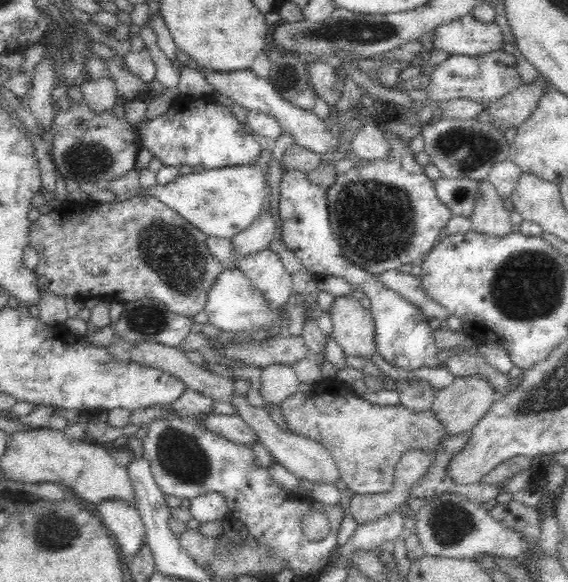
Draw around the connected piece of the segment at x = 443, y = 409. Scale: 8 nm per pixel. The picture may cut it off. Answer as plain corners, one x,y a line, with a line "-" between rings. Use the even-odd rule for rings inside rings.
479,375
456,376
448,386
436,389
432,409
435,411
437,419
445,425
445,431
449,435
458,435
471,431
479,419
485,416
493,402
496,402
497,397
493,385
485,377
479,377

